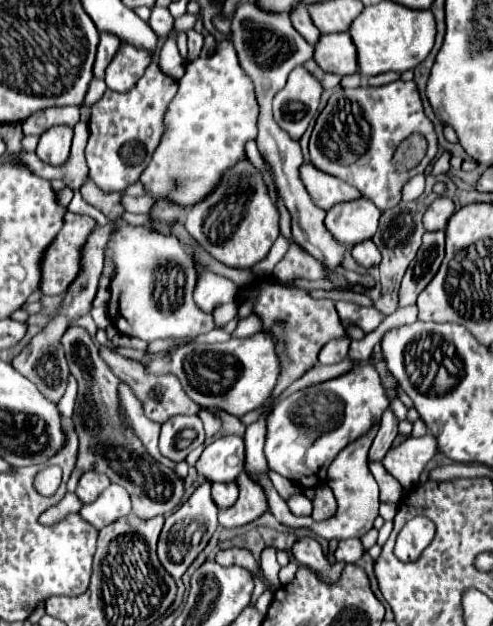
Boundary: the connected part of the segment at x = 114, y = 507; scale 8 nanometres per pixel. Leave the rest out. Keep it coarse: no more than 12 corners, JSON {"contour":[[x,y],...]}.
{"contour":[[111,483],[79,515],[95,529],[131,511],[125,487]]}

